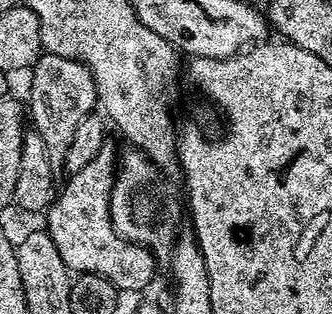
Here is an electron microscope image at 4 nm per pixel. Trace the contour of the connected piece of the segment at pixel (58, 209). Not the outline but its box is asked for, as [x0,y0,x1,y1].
[47,142,158,294]

